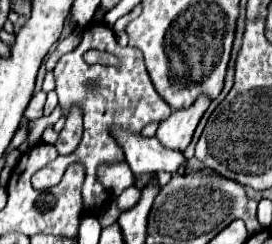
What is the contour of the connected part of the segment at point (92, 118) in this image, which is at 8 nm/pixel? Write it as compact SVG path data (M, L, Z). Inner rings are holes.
M91 23L85 31L83 31L83 41L79 43L79 47L73 53L67 53L59 59L57 67L53 69L55 79L57 79L57 95L59 95L59 105L65 109L65 115L69 113L69 105L77 103L83 107L83 121L85 121L85 131L83 131L83 141L77 147L75 153L71 155L61 155L55 161L51 161L49 165L45 165L43 169L39 169L33 177L31 177L31 185L38 190L46 190L57 185L65 170L73 163L79 163L85 167L85 183L83 183L83 199L85 199L85 209L87 211L95 211L101 209L103 203L107 205L111 195L107 189L103 189L97 183L95 171L97 165L101 163L115 163L119 159L123 159L121 147L117 143L113 143L113 137L109 137L109 129L113 125L121 125L129 131L141 131L145 125L149 125L151 121L161 121L165 117L169 117L171 109L169 105L159 97L159 93L153 89L153 83L147 75L143 57L139 49L133 47L119 47L115 41L115 35L111 29L107 29L105 25L95 25ZM89 49L97 49L97 51L107 51L111 55L115 55L119 59L117 65L89 65L85 63L83 55Z

